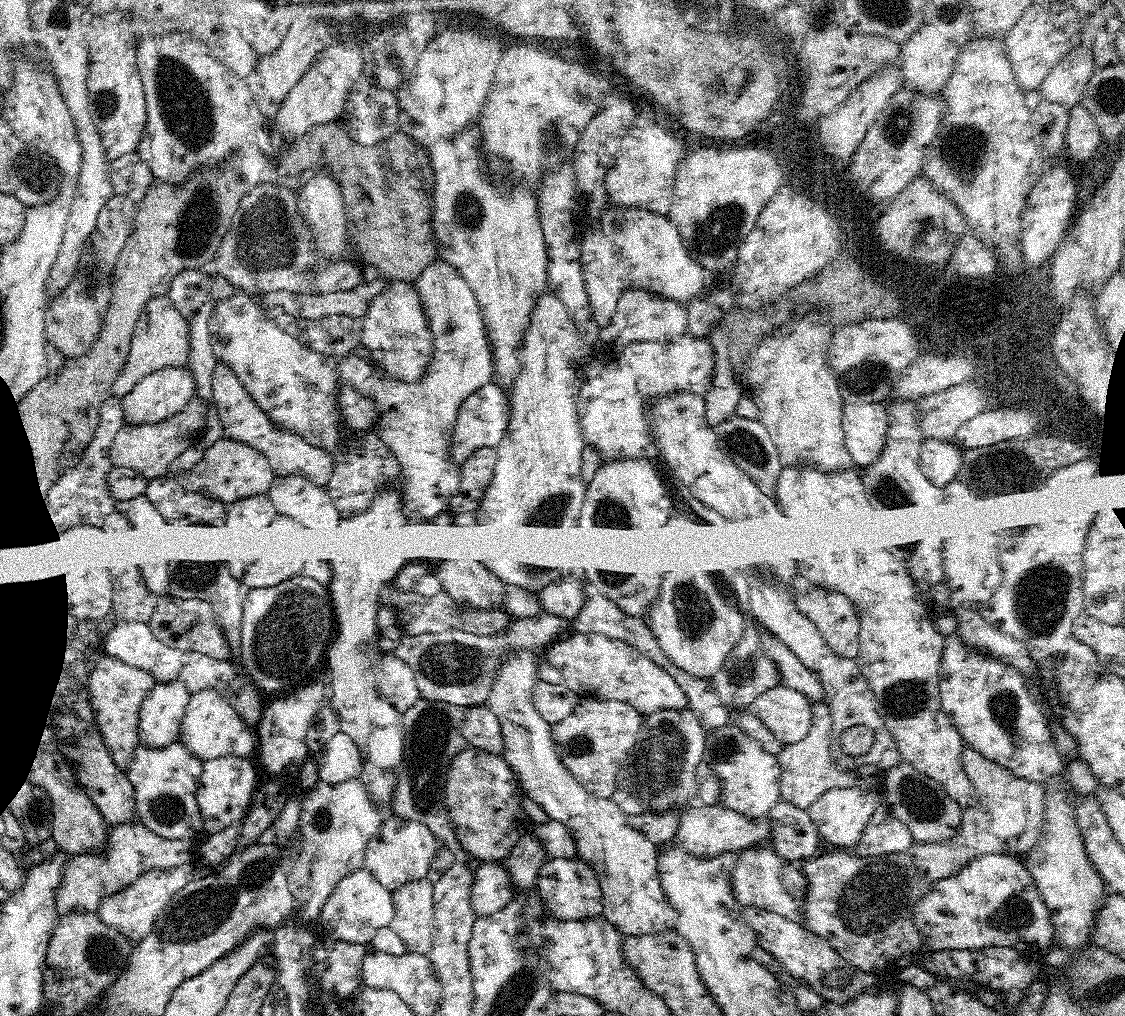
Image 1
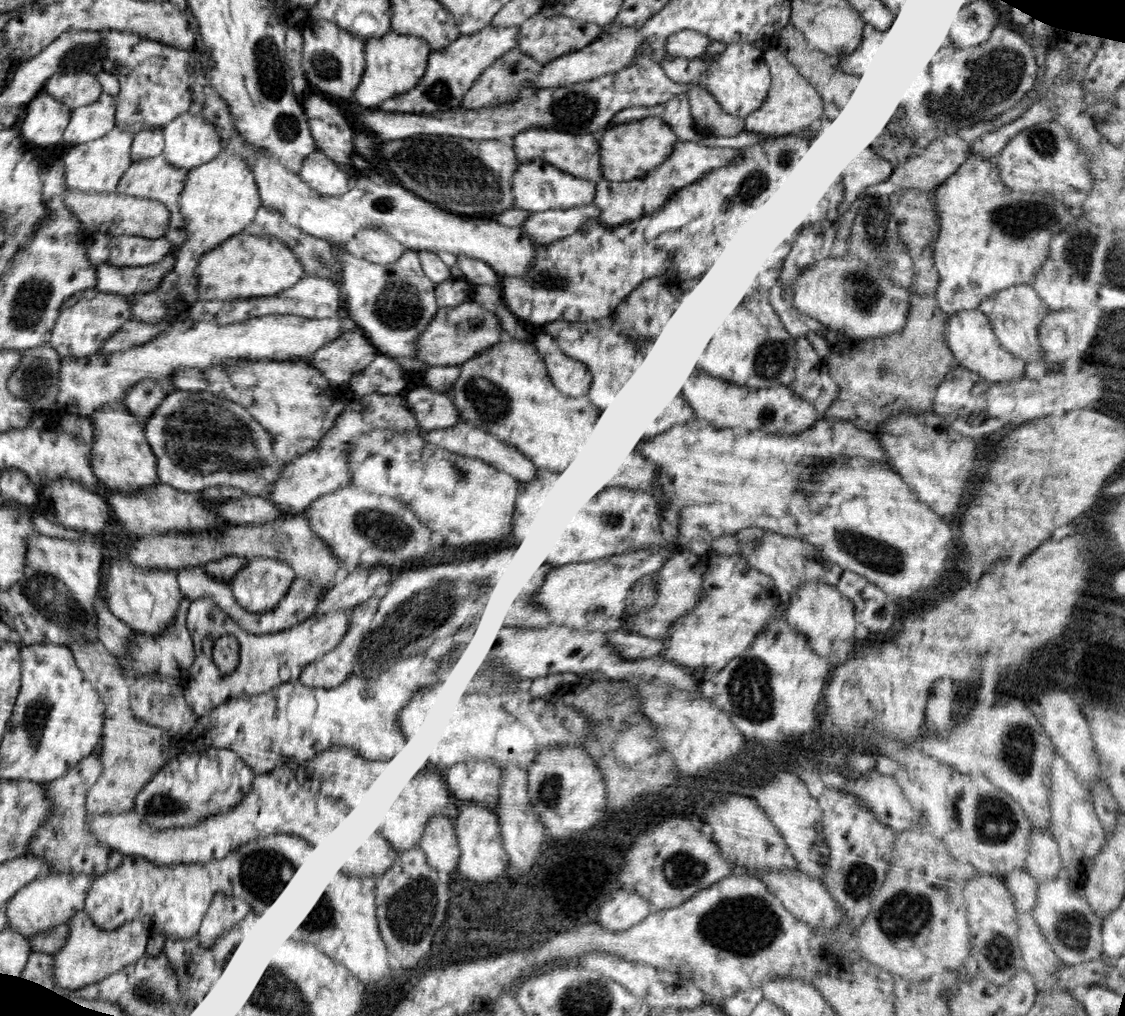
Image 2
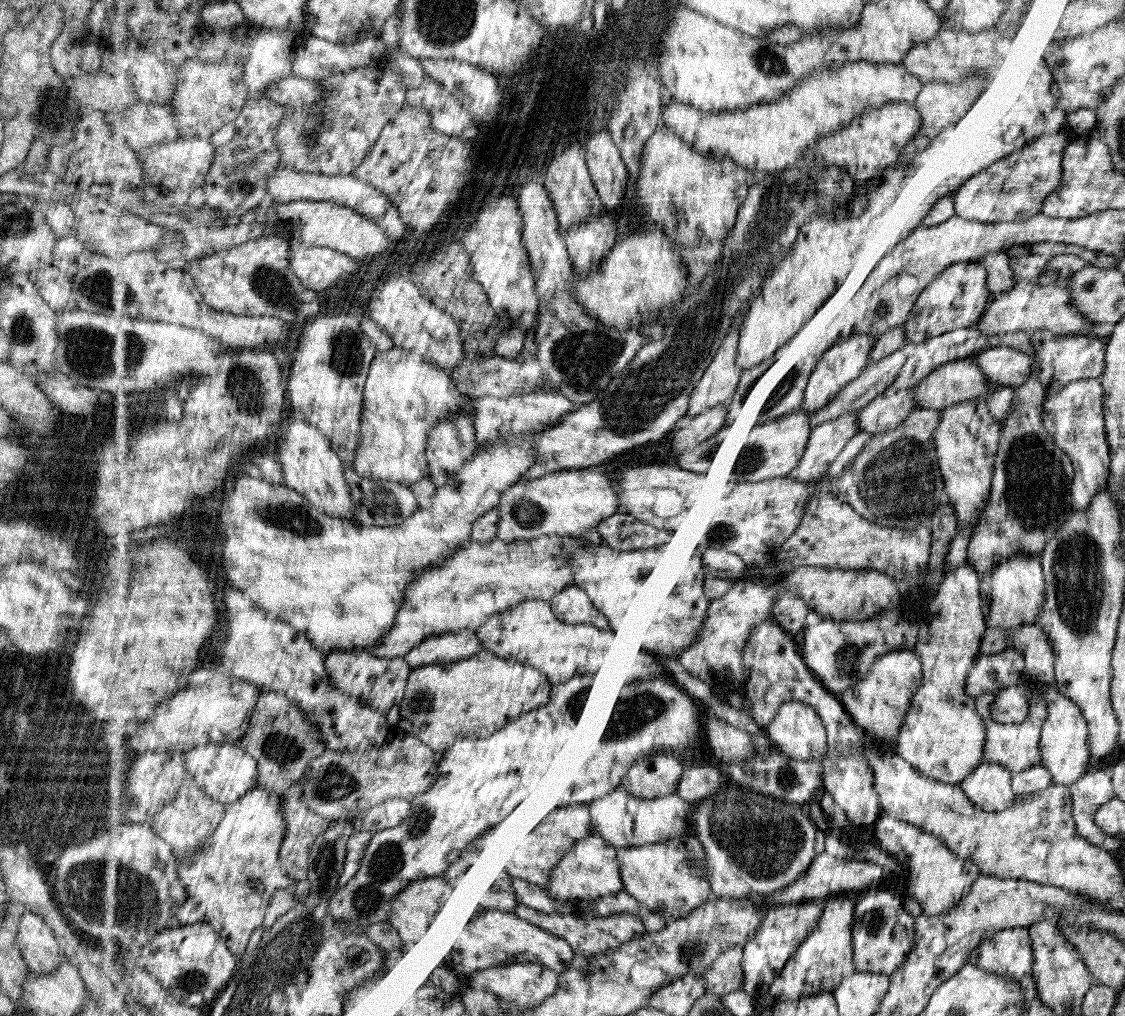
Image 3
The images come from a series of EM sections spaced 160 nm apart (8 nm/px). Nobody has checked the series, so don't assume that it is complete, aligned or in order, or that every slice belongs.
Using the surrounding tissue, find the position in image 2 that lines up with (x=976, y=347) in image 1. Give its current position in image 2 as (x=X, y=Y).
(x=550, y=914)

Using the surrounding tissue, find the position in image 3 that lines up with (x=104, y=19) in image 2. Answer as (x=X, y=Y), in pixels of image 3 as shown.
(x=1096, y=887)

